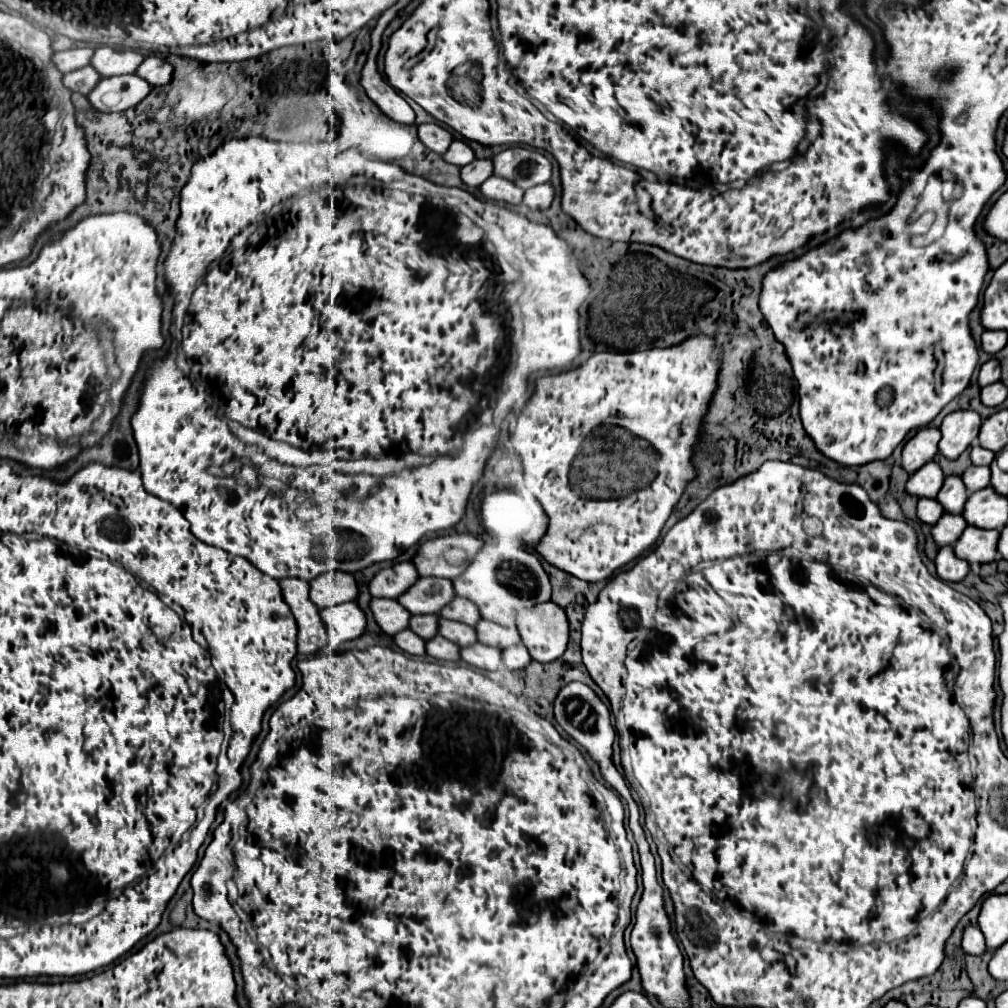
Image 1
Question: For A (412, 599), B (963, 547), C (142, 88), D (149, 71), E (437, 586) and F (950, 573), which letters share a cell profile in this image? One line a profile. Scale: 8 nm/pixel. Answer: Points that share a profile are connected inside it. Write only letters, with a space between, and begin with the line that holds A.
A E
B
C
D
F

